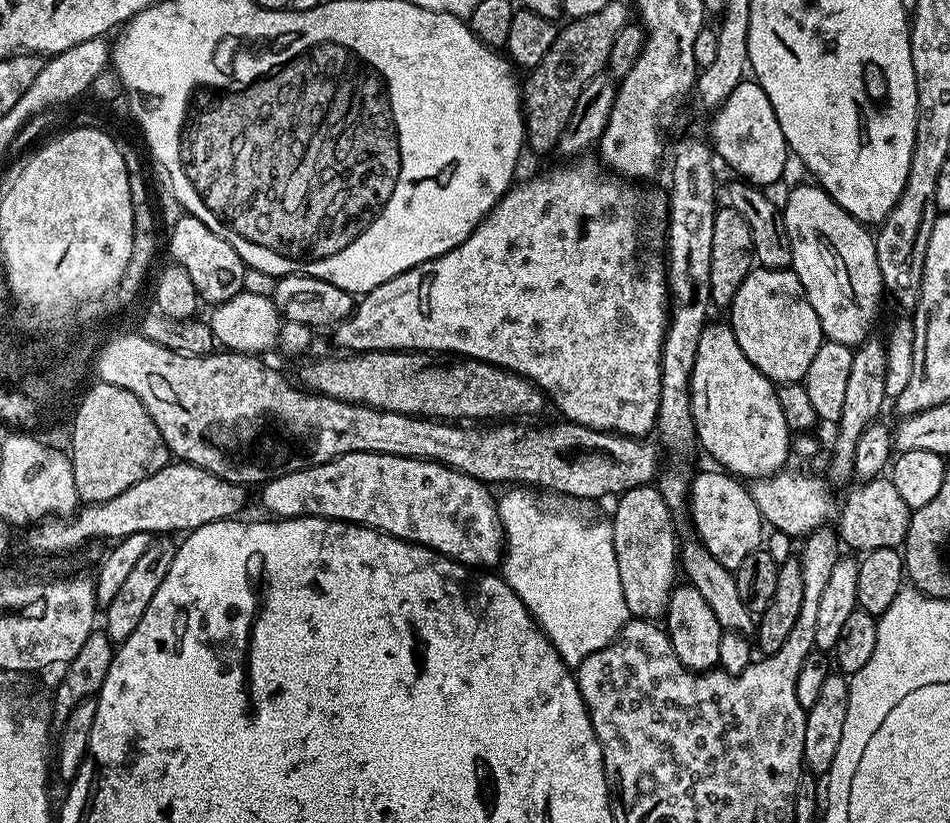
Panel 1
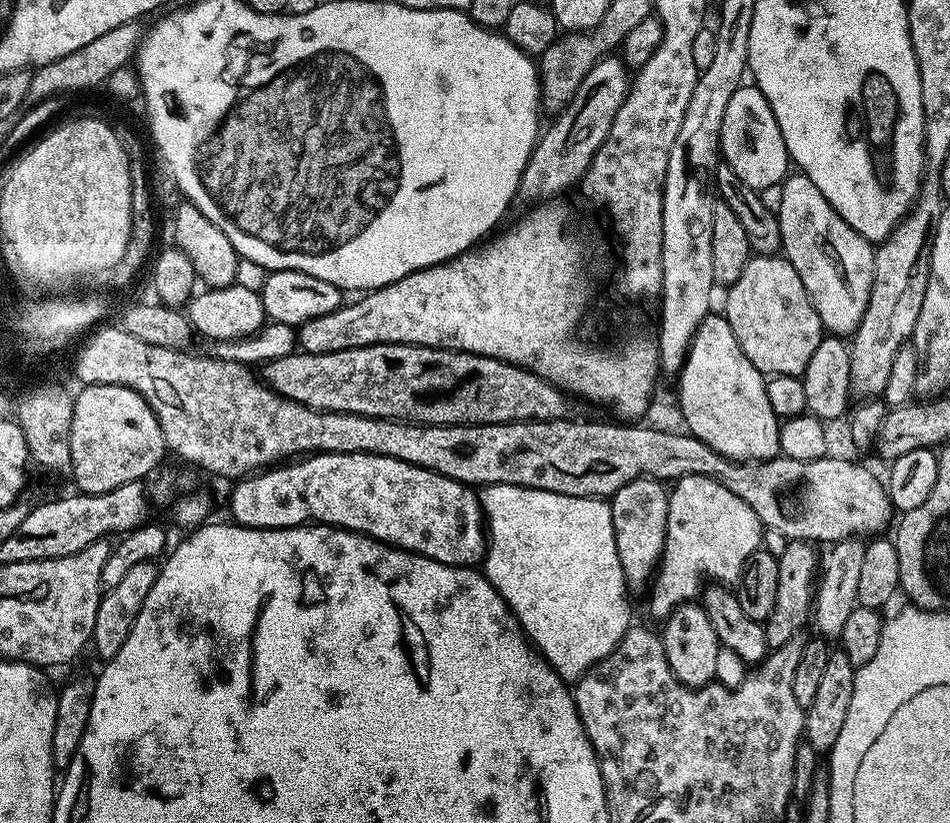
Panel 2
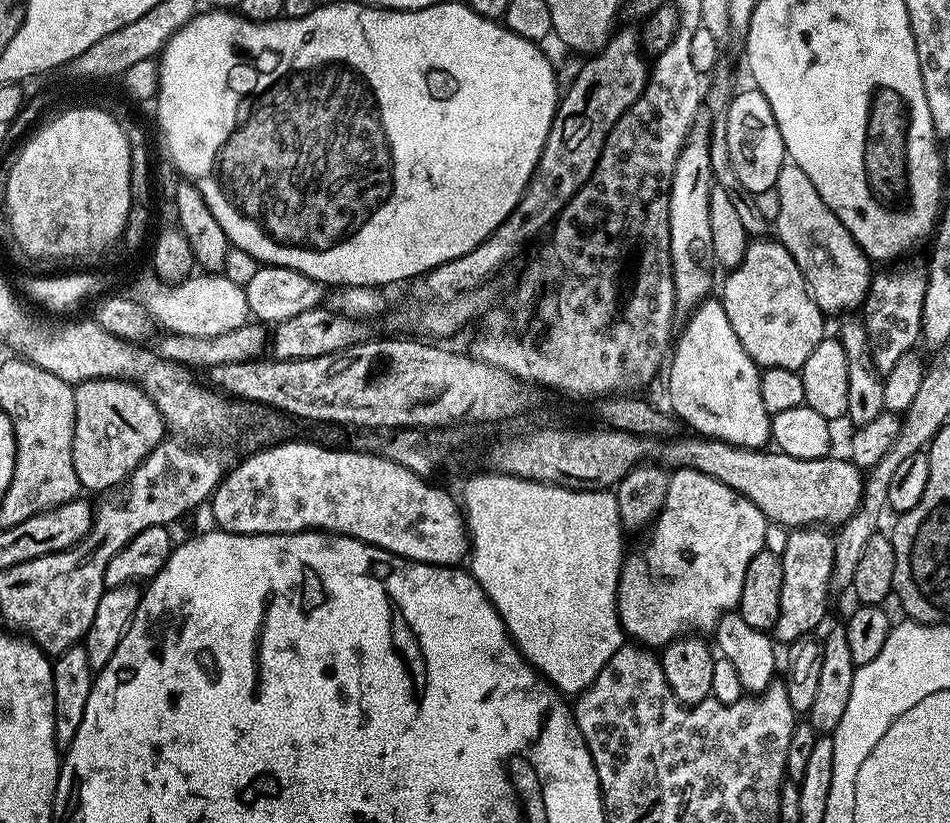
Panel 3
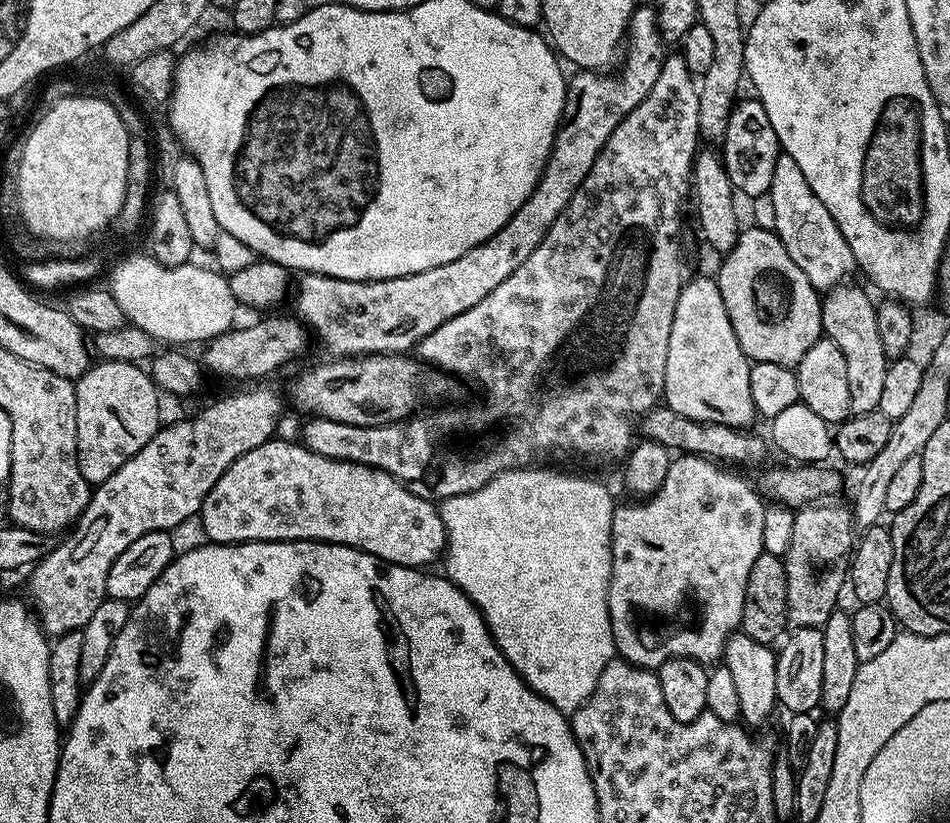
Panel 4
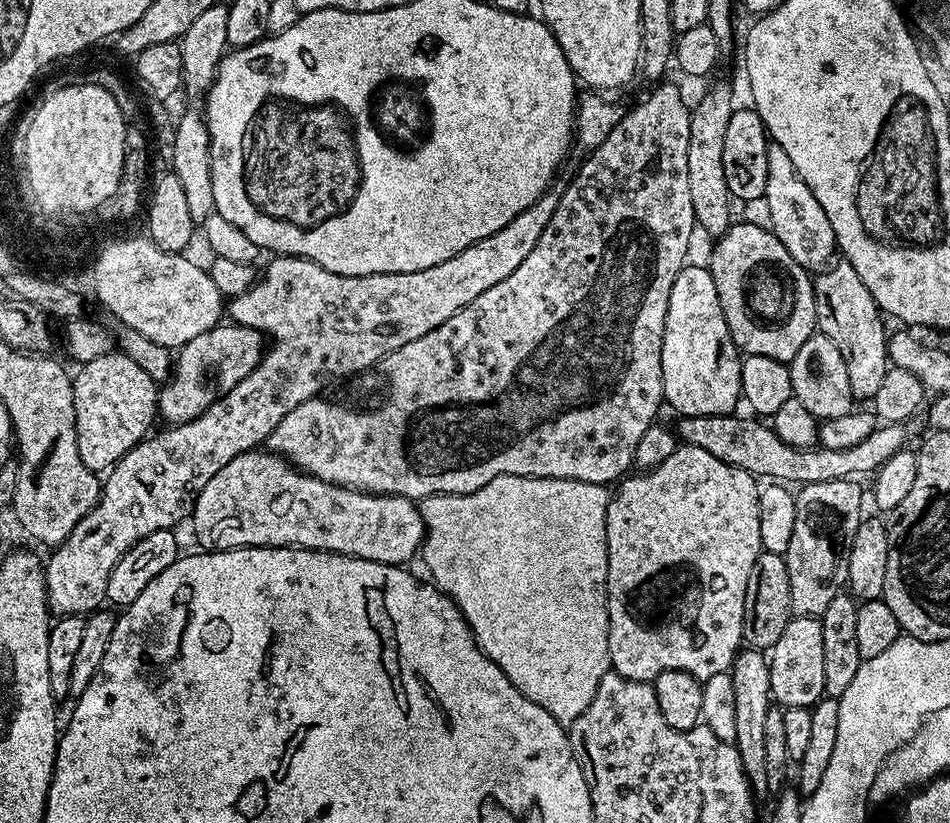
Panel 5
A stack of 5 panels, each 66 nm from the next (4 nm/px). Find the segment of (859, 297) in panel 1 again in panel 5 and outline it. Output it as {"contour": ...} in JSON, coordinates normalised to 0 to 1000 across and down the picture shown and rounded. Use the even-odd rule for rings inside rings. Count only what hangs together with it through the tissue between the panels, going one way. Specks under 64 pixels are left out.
{"contour":[[[809,174],[806,187],[806,231],[803,238],[811,245],[811,281],[819,289],[819,294],[823,294],[823,299],[827,299],[836,318],[852,328],[863,328],[881,310],[878,275],[874,275],[869,255],[861,250],[861,241],[857,241],[857,236],[853,236],[853,226],[844,221],[827,182],[814,174]]]}

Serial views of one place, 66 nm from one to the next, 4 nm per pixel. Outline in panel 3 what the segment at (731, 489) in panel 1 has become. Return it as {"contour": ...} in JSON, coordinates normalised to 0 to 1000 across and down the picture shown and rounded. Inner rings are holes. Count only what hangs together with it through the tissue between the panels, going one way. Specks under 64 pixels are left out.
{"contour":[[[711,570],[703,581],[699,614],[685,638],[686,652],[682,656],[682,667],[678,671],[678,680],[673,680],[669,676],[665,676],[661,680],[660,677],[653,688],[653,706],[648,713],[648,745],[653,752],[653,762],[657,764],[658,774],[683,790],[695,790],[706,778],[713,778],[715,773],[748,769],[753,764],[754,757],[762,750],[762,745],[772,742],[778,735],[781,707],[785,702],[785,688],[789,688],[789,678],[794,678],[794,673],[805,670],[804,655],[809,635],[811,633],[802,625],[802,620],[798,620],[798,615],[794,615],[794,610],[789,610],[789,605],[777,600],[777,595],[768,595],[768,591],[756,586],[756,581],[747,581],[747,576],[739,576],[735,571]]]}

